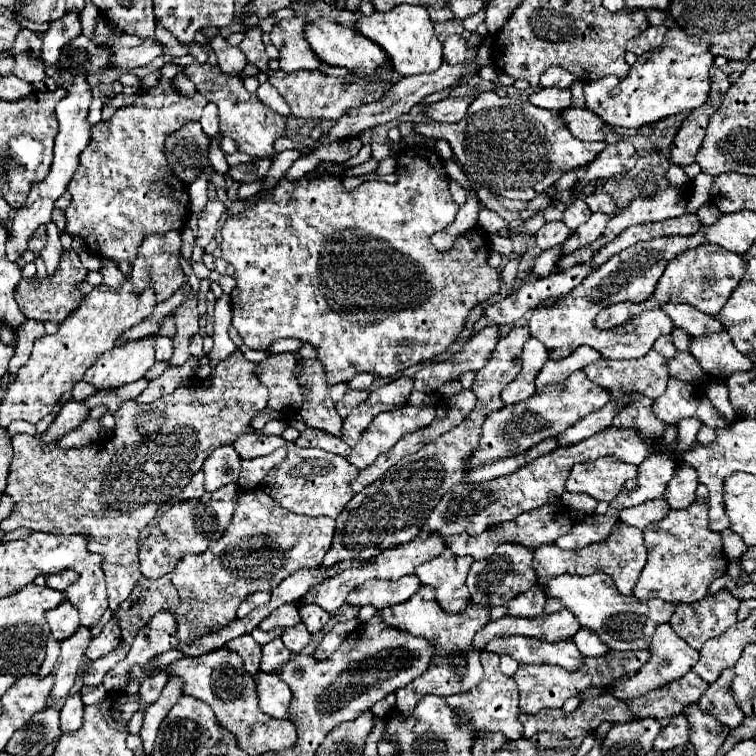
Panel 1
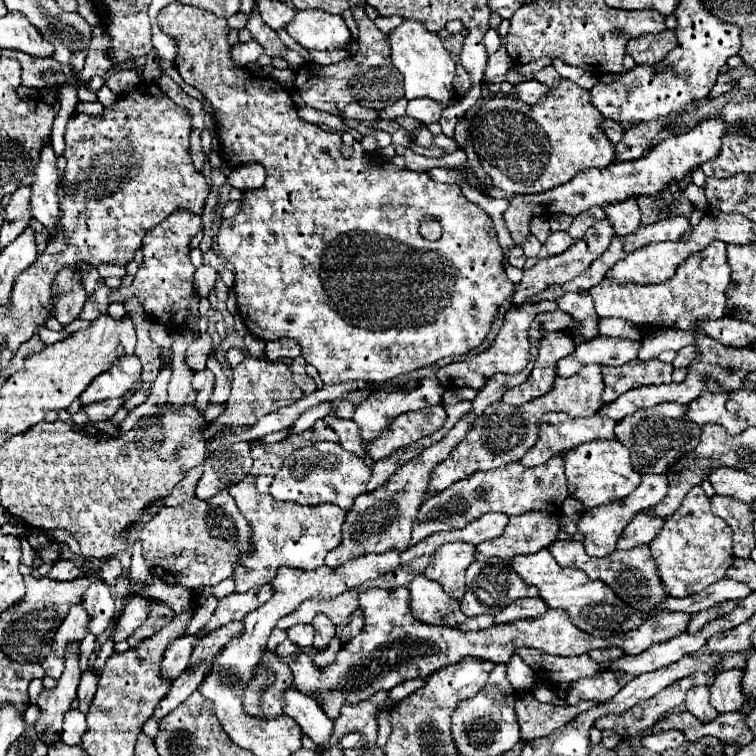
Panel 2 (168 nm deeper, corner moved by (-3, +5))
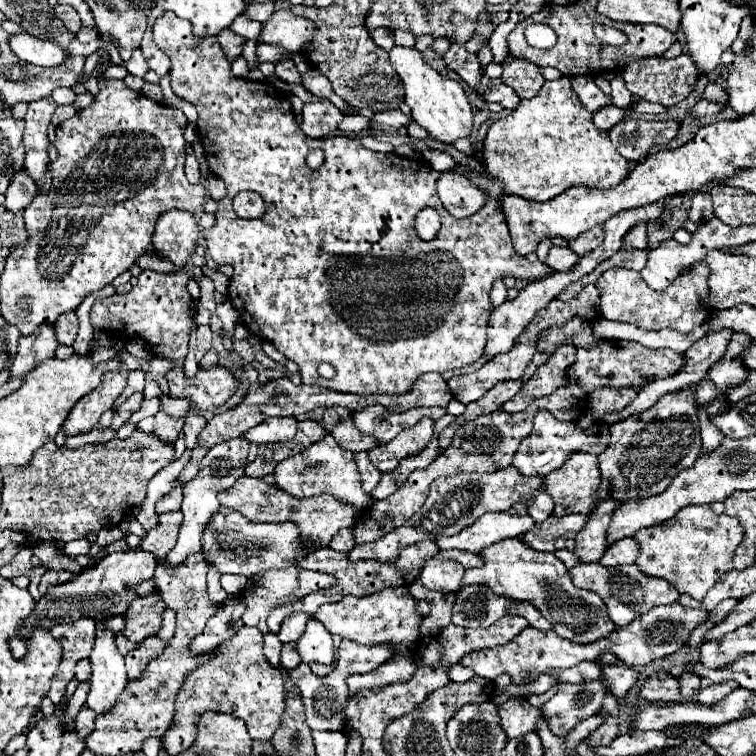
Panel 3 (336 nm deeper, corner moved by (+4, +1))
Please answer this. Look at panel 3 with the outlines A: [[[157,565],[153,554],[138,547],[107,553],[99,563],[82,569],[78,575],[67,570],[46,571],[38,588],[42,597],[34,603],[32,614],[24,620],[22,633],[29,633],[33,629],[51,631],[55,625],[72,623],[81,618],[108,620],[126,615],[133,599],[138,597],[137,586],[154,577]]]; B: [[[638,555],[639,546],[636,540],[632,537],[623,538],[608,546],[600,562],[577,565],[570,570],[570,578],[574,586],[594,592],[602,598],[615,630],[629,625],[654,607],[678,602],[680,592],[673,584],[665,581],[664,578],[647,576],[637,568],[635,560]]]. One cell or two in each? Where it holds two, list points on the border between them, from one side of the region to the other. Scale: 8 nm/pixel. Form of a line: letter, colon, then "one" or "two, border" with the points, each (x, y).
A: two, border (74, 576), (63, 583), (52, 585), (42, 595)
B: two, border (599, 563), (605, 566), (634, 564)

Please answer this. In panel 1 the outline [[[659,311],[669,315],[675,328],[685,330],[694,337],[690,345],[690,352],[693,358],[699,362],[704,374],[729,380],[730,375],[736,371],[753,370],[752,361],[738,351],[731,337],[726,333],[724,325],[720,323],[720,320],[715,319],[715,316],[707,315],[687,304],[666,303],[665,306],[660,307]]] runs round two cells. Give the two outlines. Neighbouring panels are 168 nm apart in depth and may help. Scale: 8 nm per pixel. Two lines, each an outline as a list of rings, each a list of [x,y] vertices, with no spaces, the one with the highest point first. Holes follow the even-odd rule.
[[[666,303],[659,311],[669,315],[675,328],[687,331],[694,338],[726,332],[724,325],[715,316],[707,315],[687,304]]]
[[[726,332],[695,337],[690,352],[704,374],[714,378],[729,380],[736,371],[752,371],[754,368],[752,361],[738,351]]]

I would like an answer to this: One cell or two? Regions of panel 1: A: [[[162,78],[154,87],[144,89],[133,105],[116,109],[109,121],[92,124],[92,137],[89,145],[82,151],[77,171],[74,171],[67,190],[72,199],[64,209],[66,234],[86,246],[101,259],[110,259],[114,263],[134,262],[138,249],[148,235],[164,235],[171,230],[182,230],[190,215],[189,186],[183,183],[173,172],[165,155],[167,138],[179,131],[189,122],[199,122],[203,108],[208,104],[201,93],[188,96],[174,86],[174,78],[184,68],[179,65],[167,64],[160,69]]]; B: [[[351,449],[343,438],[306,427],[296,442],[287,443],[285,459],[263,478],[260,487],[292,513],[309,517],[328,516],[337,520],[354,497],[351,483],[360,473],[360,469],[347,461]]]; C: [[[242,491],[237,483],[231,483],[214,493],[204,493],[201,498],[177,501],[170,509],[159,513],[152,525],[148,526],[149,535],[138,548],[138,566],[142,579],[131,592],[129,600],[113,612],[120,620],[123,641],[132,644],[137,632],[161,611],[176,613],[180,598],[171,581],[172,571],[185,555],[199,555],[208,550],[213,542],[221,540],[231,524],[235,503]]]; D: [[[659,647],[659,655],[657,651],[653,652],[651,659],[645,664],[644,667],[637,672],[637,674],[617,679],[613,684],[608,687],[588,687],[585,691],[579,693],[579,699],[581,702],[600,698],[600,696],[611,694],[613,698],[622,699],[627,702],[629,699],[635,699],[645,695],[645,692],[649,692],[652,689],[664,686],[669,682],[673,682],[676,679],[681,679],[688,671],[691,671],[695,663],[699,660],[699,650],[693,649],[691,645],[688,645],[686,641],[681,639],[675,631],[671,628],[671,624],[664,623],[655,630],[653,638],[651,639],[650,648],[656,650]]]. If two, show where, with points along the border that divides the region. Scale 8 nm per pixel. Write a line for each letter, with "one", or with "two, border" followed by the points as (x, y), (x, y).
A: one
B: two, border (295, 444), (304, 448), (323, 448), (345, 457)
C: two, border (170, 574), (163, 574), (156, 579), (142, 576)
D: one

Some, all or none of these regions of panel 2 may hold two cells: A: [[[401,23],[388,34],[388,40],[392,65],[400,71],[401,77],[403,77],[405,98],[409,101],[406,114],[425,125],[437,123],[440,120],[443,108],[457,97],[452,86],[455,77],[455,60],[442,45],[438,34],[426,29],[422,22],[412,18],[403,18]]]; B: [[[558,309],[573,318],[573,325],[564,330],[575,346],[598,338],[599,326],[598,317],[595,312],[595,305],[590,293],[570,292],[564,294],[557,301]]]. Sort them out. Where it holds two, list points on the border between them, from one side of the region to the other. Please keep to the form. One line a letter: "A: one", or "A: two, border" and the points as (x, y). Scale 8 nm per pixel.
A: two, border (409, 101), (415, 97), (427, 96), (445, 105)
B: one

